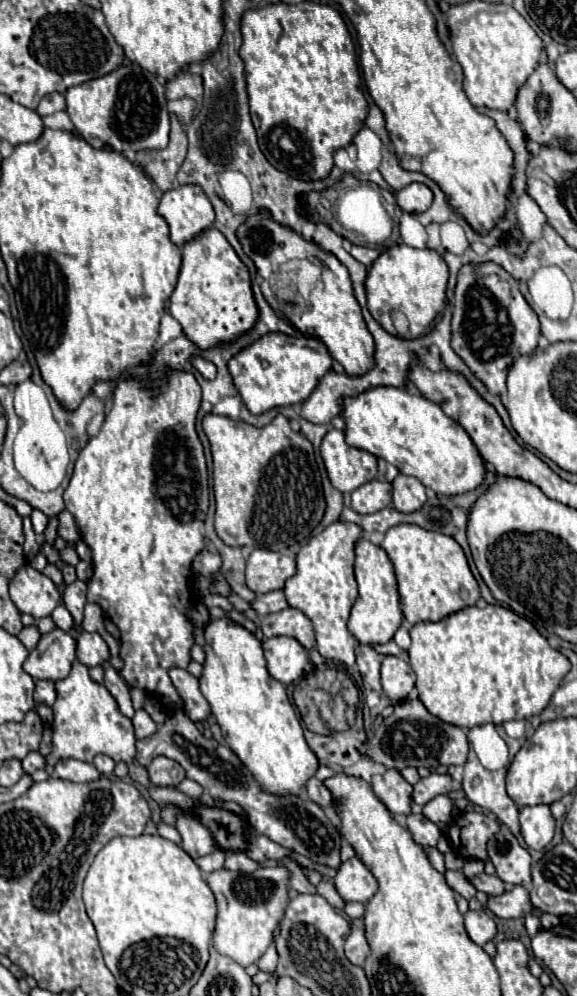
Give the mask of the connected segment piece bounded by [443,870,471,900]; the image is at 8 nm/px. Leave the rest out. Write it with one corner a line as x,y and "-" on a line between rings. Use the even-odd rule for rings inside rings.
445,870
445,882
453,888
453,890
457,890
463,898
471,898
471,884
467,882
467,878
463,876
463,872
453,872
453,870

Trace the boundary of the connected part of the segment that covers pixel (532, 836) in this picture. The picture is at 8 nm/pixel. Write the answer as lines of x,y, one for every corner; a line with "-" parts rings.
547,804
521,808
519,822
521,822
521,832
527,842
527,848
543,850
551,842
555,832
555,818

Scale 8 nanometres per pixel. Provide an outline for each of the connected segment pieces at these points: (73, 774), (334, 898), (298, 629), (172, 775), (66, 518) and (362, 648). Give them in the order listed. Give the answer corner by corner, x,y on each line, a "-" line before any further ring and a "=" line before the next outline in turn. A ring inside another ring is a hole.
65,758
65,760
59,760
55,764
55,772
53,772
57,778
63,778
63,780
71,780
71,782
91,782
95,778
99,778
101,774
95,770
93,764
89,762
81,762
81,760
75,760
75,758
=
322,880
317,886
316,891
319,895
326,898
326,900
331,904
333,907
343,910
345,907
345,902
339,896
336,889
334,888
331,880
=
285,608
281,612
269,614
261,620
261,630
265,638
271,636
291,636
299,640
299,644
305,650
311,650
315,646
315,632
311,620
295,608
=
153,758
149,770
149,778
155,786
177,786
185,778
185,770
171,758
=
63,510
63,512
59,512
59,528
57,528
57,536
61,536
65,542
67,542
67,546
71,546
71,544
75,544
81,536
79,536
79,528
77,528
77,524
75,524
75,518
67,512
67,510
=
359,644
359,646
355,648
355,658
357,658
359,672
361,672
361,676
363,676
363,682
369,684
373,690
381,692
379,666
381,666
383,656
377,654
377,652
373,650
373,646
369,646
369,644

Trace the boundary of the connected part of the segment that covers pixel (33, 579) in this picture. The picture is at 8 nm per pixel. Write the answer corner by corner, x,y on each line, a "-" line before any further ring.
23,564
13,574
9,596
23,614
31,614
35,620
49,616
61,598
57,586
29,564

